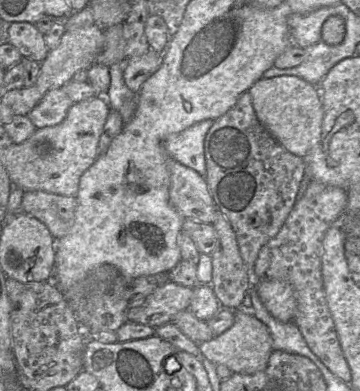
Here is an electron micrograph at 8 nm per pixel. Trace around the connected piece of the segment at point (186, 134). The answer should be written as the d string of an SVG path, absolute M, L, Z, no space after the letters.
M207 119L179 133L169 135L163 142L164 149L170 158L195 170L205 178L207 167L204 144L213 124L214 120Z

